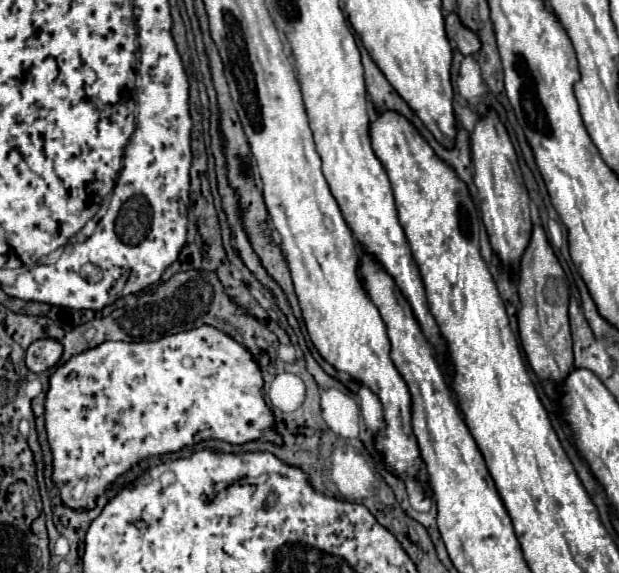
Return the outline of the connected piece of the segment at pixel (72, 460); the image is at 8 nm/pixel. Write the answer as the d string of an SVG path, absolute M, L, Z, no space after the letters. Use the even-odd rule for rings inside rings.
M212 325L164 335L158 341L104 341L86 353L70 357L50 375L44 401L44 427L52 449L52 481L60 491L62 505L70 509L94 509L96 499L142 459L168 455L200 441L216 439L230 445L244 445L254 439L266 439L282 445L262 387L260 365L252 353ZM78 483L84 483L82 497L72 495Z

